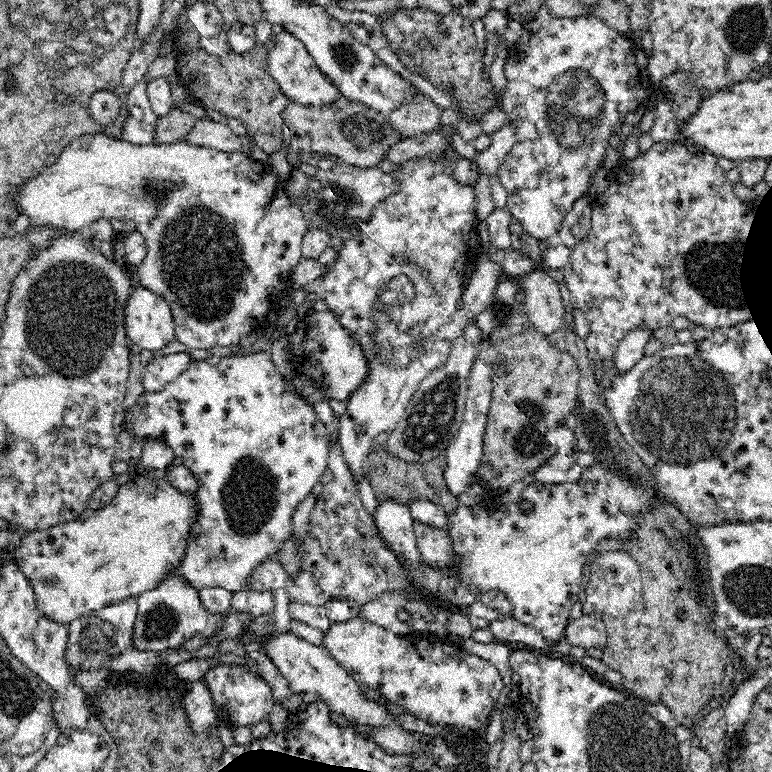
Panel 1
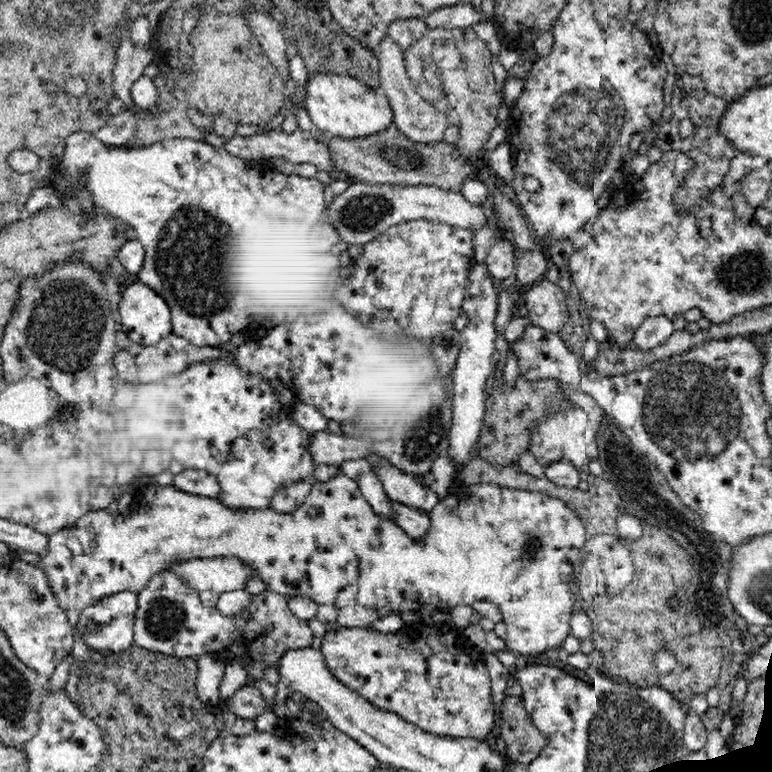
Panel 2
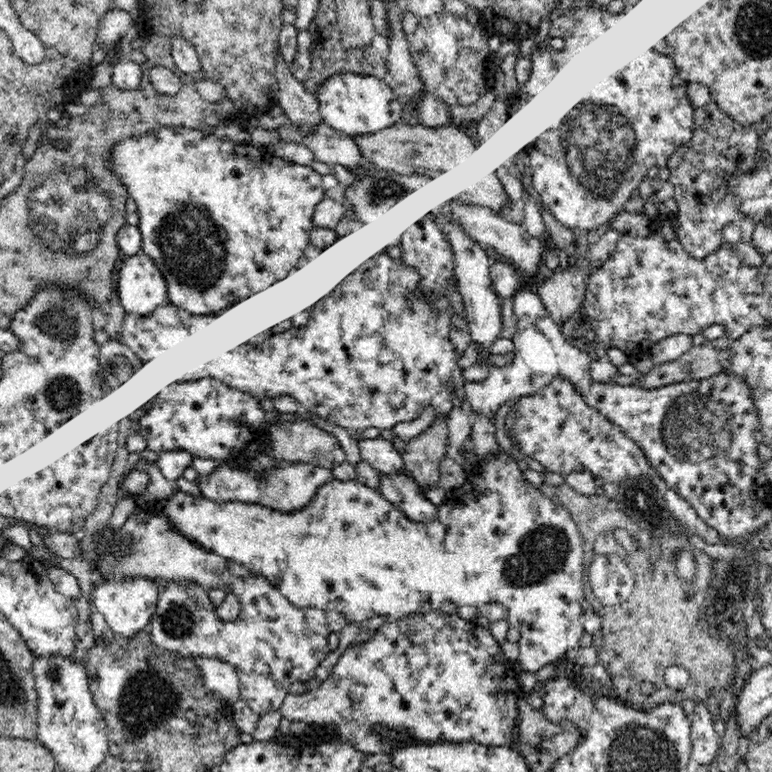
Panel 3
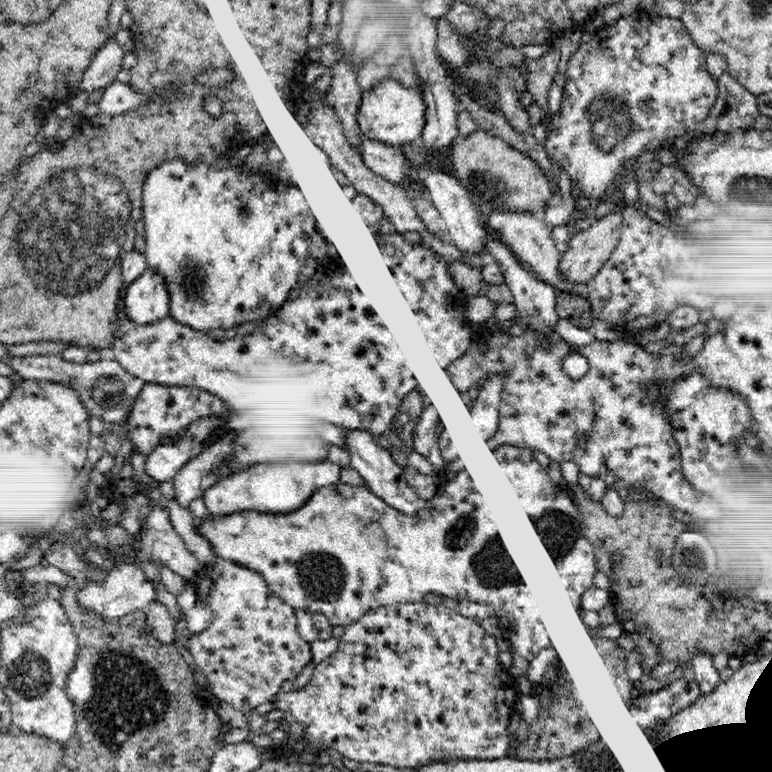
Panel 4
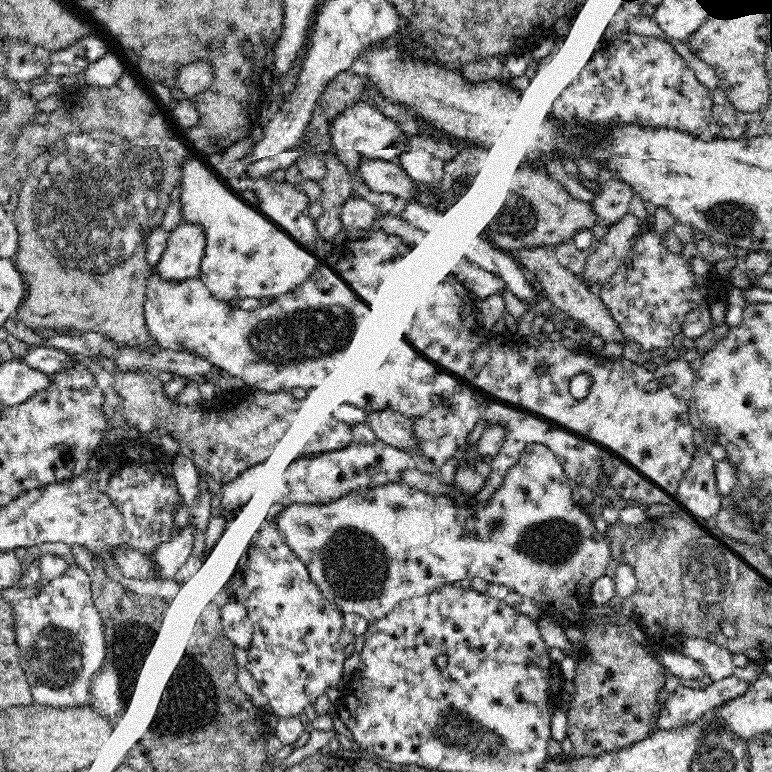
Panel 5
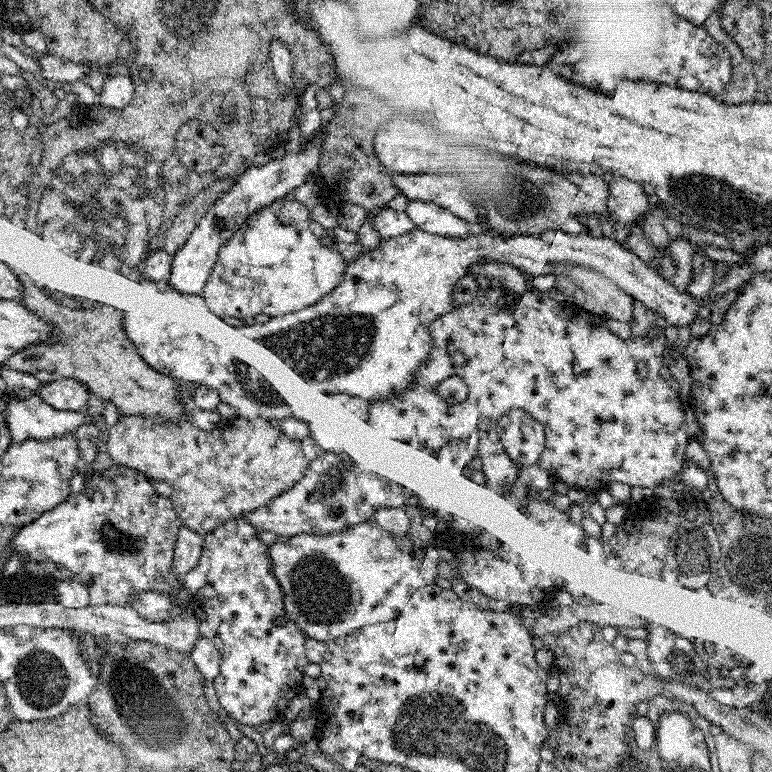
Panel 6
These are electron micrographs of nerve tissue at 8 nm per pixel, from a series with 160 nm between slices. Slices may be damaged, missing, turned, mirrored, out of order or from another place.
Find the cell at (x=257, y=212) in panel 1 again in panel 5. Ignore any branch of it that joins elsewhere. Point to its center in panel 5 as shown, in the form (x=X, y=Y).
(x=253, y=246)

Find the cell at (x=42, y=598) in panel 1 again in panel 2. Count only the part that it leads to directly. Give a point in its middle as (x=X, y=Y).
(x=520, y=549)

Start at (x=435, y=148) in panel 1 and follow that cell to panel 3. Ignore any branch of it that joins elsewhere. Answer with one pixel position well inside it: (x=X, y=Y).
(x=435, y=50)

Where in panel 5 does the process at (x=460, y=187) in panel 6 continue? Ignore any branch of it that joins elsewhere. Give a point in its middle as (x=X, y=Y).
(x=384, y=176)

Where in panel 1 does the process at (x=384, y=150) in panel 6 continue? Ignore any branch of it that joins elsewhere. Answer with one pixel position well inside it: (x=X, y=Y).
(x=293, y=67)

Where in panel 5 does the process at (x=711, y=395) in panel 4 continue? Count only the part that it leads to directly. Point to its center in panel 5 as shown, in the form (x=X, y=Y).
(x=698, y=490)

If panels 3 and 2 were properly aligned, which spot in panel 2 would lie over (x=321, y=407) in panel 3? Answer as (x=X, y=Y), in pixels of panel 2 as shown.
(x=315, y=407)

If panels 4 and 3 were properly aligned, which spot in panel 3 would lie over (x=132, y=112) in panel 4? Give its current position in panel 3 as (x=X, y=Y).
(x=133, y=93)

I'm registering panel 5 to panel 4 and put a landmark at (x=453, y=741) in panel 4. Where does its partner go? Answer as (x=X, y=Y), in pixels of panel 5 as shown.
(x=483, y=730)

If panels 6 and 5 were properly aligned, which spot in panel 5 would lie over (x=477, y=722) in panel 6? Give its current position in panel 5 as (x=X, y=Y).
(x=493, y=723)

